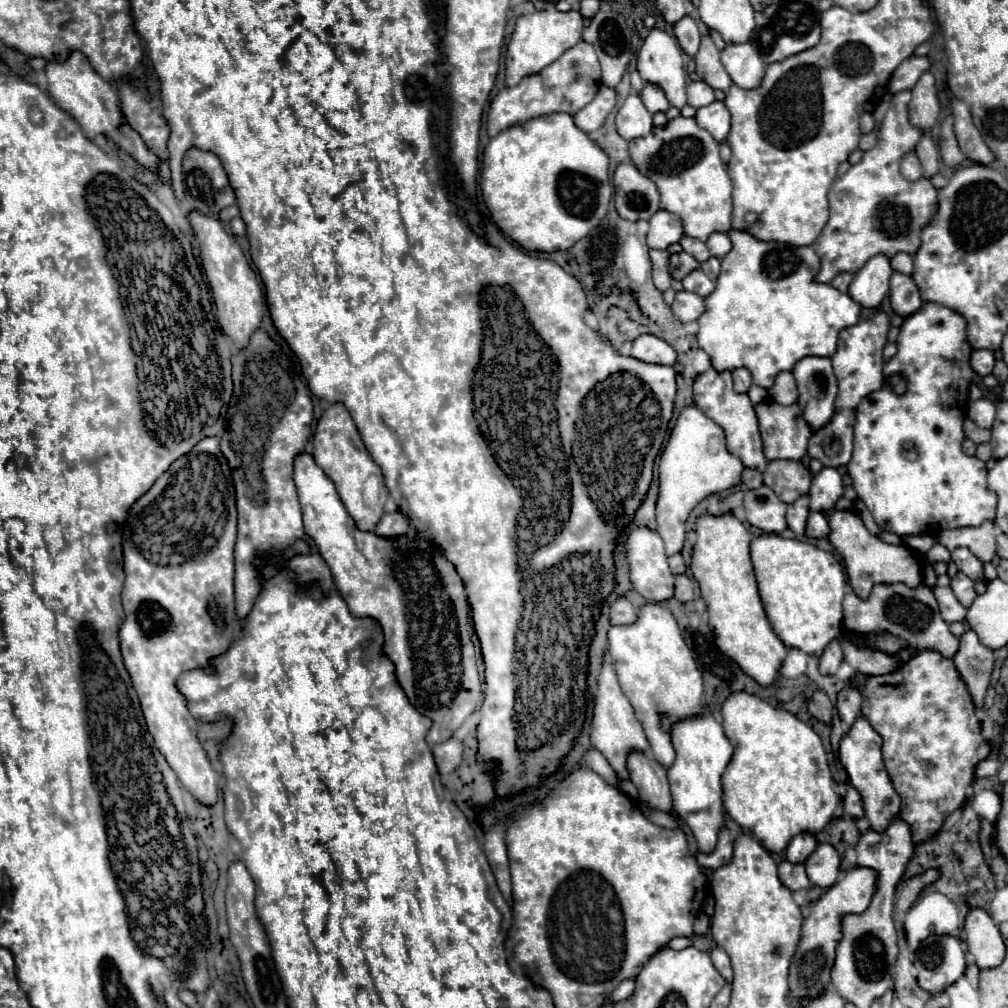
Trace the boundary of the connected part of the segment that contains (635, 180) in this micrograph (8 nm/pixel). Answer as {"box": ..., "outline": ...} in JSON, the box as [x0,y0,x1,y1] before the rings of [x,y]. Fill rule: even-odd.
{"box":[613,162,659,222],"outline":[[[631,162],[617,166],[613,176],[615,210],[621,218],[637,222],[649,220],[659,210],[657,186],[643,176]]]}

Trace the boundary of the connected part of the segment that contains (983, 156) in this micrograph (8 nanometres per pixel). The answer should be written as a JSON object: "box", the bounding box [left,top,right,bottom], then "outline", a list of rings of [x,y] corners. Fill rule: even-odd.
{"box":[951,100,995,166],"outline":[[[953,100],[951,110],[953,110],[953,118],[955,118],[955,136],[959,140],[959,148],[963,150],[963,154],[975,164],[989,166],[995,160],[995,156],[987,148],[979,130],[973,124],[969,104],[965,104],[963,100]]]}

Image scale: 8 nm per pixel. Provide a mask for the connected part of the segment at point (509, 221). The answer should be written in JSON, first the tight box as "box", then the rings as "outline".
{"box":[481,114,613,252],"outline":[[[547,114],[513,126],[485,146],[481,168],[481,196],[495,224],[527,252],[567,250],[601,224],[613,196],[609,188],[609,158],[589,136],[579,130],[571,114]]]}

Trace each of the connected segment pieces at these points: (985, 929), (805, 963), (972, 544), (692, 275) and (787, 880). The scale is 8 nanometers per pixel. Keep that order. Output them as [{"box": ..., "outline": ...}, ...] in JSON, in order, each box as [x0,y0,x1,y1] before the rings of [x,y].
[{"box":[965,908,1005,970],"outline":[[[981,908],[969,910],[965,918],[965,934],[969,954],[975,958],[975,964],[981,970],[997,968],[1003,962],[1005,942],[1001,938],[999,928],[985,910]]]},{"box":[789,868,875,1002],"outline":[[[851,868],[839,882],[835,882],[811,908],[811,914],[803,920],[801,938],[791,958],[789,968],[789,998],[793,1002],[819,998],[825,990],[833,988],[831,968],[835,960],[835,948],[843,940],[841,922],[847,914],[863,914],[875,892],[875,872],[871,868]]]},{"box":[939,522,995,562],"outline":[[[983,522],[977,528],[955,528],[955,530],[943,530],[939,534],[939,544],[943,544],[947,550],[955,550],[959,546],[969,548],[981,562],[991,562],[995,556],[995,524]]]},{"box":[683,268,715,298],"outline":[[[697,268],[695,272],[689,272],[683,278],[683,288],[689,290],[689,292],[699,294],[701,298],[707,298],[715,290],[715,282],[701,268]]]},{"box":[779,862,811,892],"outline":[[[781,862],[779,864],[779,880],[791,890],[791,892],[797,892],[797,890],[809,890],[811,888],[811,882],[807,880],[807,874],[805,874],[805,868],[803,864],[791,864],[791,862]]]}]

